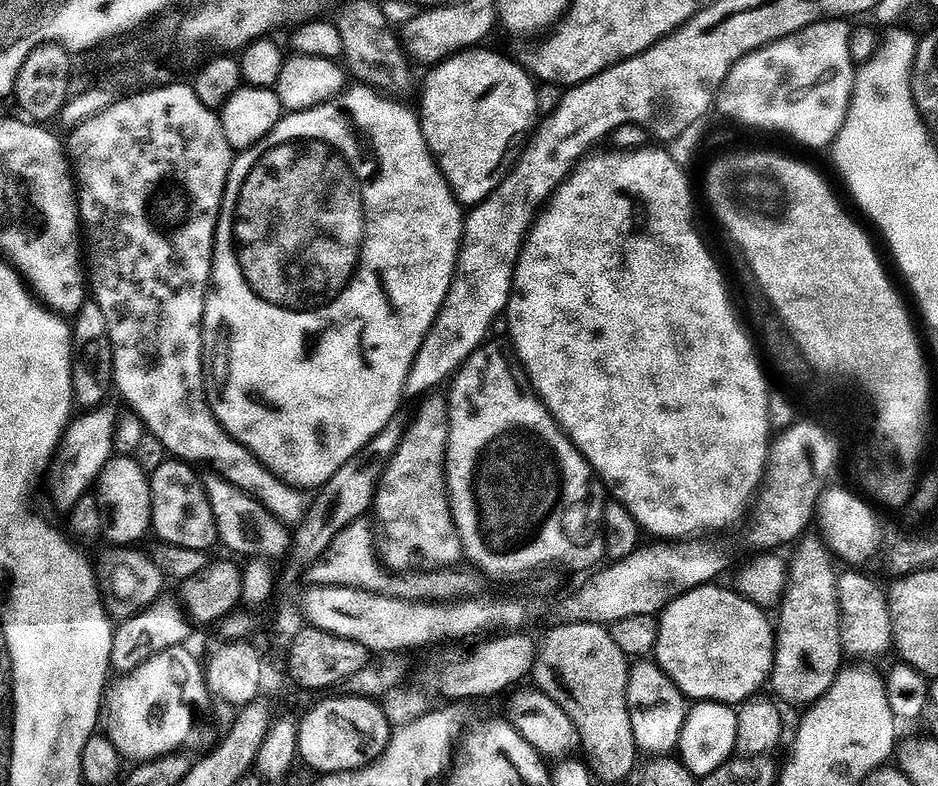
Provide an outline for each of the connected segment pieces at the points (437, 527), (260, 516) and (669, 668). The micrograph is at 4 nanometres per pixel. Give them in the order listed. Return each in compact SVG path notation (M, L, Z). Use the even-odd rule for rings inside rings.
M431 395L424 403L420 410L420 414L411 421L404 441L400 443L398 450L393 454L391 460L388 461L388 468L384 472L384 477L380 480L380 488L376 492L376 503L374 505L374 514L377 515L381 522L384 523L384 532L392 539L392 544L400 552L421 552L428 560L437 560L440 566L452 566L456 559L461 559L462 549L460 547L460 535L456 529L456 523L452 517L452 502L448 498L448 477L446 475L446 461L448 458L448 402L443 395Z
M205 475L203 482L204 487L208 489L210 506L214 510L216 535L221 545L225 544L230 551L237 552L232 553L237 557L273 558L272 556L284 556L287 552L289 555L294 544L294 536L288 524L270 510L266 510L260 501L253 500L248 493L241 488L235 488L218 475Z
M708 583L694 588L664 608L654 660L689 701L739 706L769 683L776 657L776 632L773 621L768 621L769 613L760 605L731 587L716 587Z

